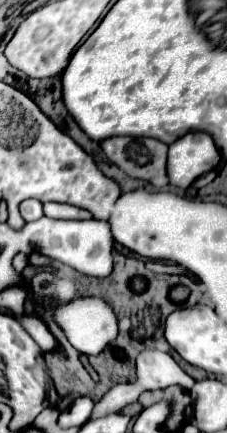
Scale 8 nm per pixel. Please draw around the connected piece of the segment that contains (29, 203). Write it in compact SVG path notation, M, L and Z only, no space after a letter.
M25 199L19 209L25 221L37 221L43 217L43 203L37 199Z

